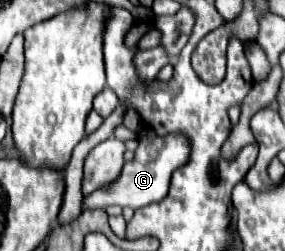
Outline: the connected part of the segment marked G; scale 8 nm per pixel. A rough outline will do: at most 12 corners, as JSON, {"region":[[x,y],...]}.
{"region":[[138,136],[134,160],[82,210],[160,202],[184,164],[184,136]]}

